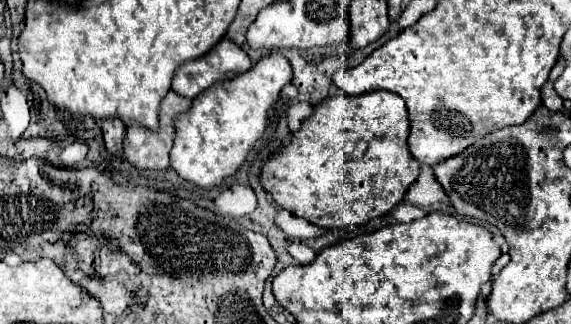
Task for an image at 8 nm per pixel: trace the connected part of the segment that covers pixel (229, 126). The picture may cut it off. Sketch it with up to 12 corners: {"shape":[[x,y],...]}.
{"shape":[[274,51],[202,91],[176,121],[170,167],[220,185],[292,81]]}

